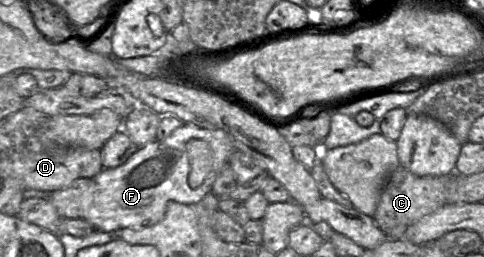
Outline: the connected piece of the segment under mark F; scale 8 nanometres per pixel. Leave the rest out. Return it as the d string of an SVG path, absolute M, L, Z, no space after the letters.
M183 123L165 139L139 147L122 165L103 168L93 178L95 193L82 219L102 232L155 225L164 217L168 203L195 206L210 193L233 152L233 142L224 130Z

